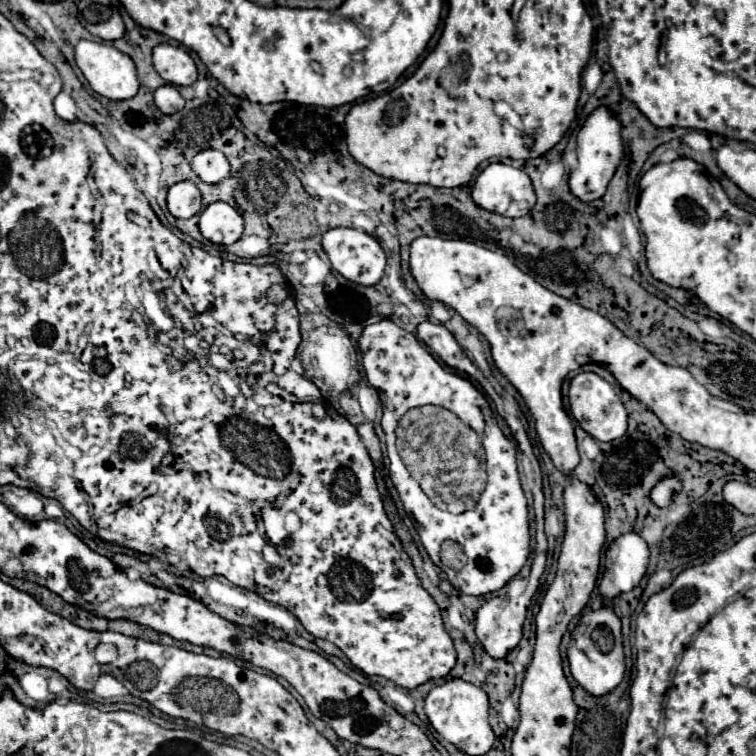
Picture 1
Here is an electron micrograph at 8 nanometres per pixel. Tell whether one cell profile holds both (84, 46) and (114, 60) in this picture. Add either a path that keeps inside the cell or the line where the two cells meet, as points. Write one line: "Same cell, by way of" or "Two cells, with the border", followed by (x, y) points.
Same cell, by way of (98, 59)

